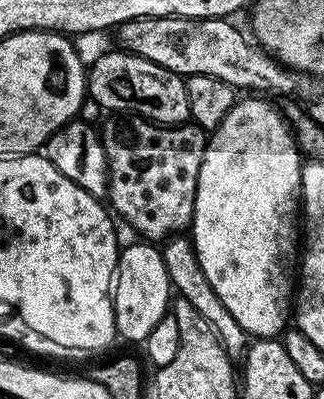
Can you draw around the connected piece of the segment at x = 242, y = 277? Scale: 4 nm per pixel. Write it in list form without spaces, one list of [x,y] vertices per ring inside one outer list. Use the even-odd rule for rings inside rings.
[[[263,96],[240,97],[229,112],[229,116],[225,116],[225,120],[221,120],[217,129],[210,131],[207,151],[201,160],[201,172],[197,180],[195,219],[192,220],[189,227],[190,237],[195,243],[197,260],[201,264],[201,272],[205,272],[205,280],[209,280],[209,284],[213,284],[213,292],[217,292],[217,296],[221,296],[221,304],[225,304],[225,308],[229,308],[233,320],[237,320],[237,324],[241,324],[241,328],[247,335],[254,336],[256,339],[275,338],[288,329],[289,319],[293,314],[293,275],[296,273],[297,259],[301,254],[301,222],[297,215],[301,210],[303,162],[299,147],[295,145],[295,136],[291,133],[291,127],[287,125],[278,109],[274,105],[270,106],[266,100],[268,101]]]

